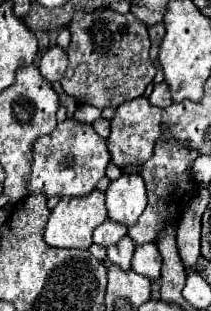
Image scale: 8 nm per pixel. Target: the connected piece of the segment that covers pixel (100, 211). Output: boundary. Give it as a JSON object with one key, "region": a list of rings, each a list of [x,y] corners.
{"region":[[[98,189],[86,195],[86,199],[62,199],[50,213],[44,241],[60,249],[88,249],[92,231],[106,219],[106,197]]]}

